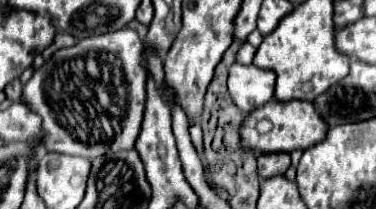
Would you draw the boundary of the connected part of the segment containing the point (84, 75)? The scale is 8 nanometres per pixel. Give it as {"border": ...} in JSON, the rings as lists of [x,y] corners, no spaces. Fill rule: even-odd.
{"border":[[[123,27],[111,33],[79,39],[73,47],[55,51],[39,69],[33,71],[33,77],[23,85],[21,103],[25,103],[31,111],[35,111],[41,117],[43,145],[47,151],[93,159],[105,153],[135,147],[135,139],[139,137],[141,131],[147,101],[145,95],[147,69],[143,67],[141,53],[143,41],[139,39],[137,31],[131,27]]]}

